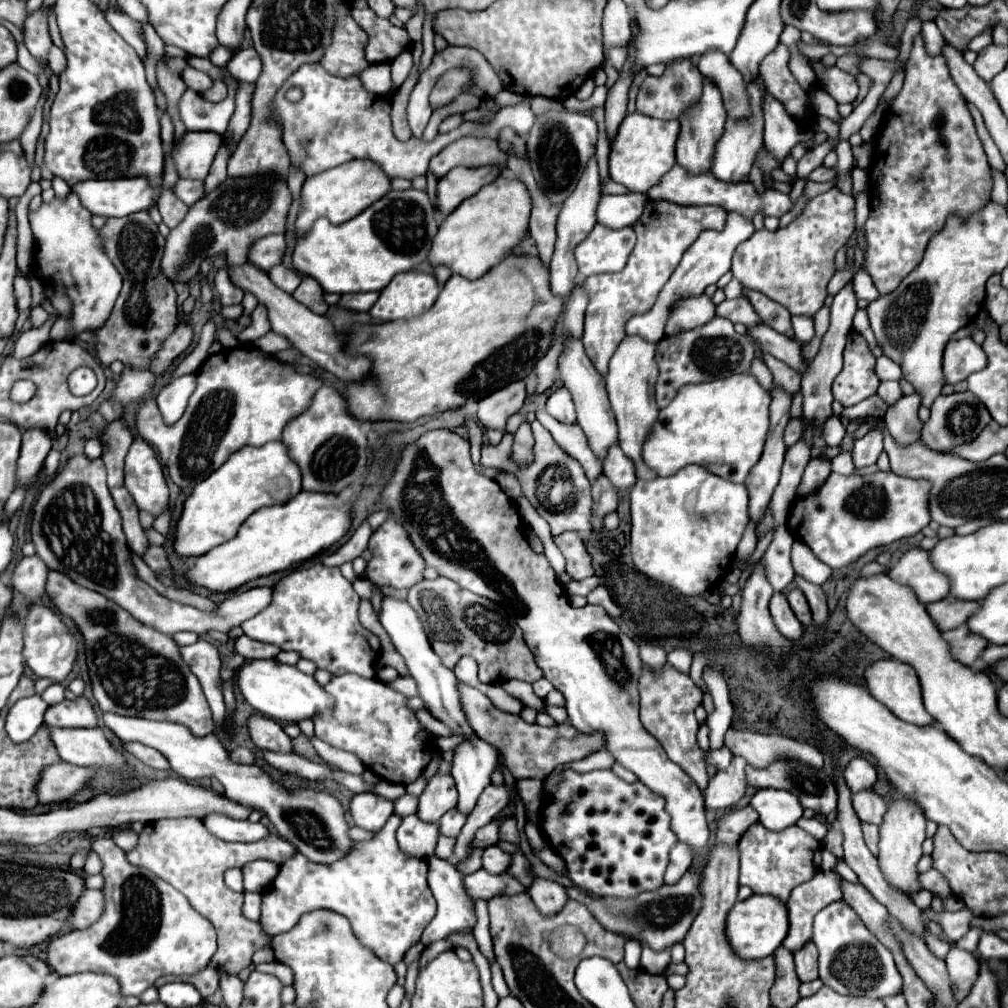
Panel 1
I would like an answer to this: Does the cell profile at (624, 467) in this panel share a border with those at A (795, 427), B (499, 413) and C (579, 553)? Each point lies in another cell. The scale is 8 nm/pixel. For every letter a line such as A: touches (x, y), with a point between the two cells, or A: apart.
A: apart
B: apart
C: apart

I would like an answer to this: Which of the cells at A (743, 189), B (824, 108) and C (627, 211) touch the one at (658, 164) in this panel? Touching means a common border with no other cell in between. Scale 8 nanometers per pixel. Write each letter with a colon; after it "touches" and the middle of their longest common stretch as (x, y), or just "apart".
A: touches (661, 177)
B: apart
C: touches (637, 191)

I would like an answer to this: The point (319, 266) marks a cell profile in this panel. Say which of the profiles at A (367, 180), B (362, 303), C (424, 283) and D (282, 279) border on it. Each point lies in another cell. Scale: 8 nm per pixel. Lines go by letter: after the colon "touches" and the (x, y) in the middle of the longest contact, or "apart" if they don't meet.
A: touches (346, 220)
B: touches (359, 292)
C: touches (396, 274)
D: touches (298, 271)

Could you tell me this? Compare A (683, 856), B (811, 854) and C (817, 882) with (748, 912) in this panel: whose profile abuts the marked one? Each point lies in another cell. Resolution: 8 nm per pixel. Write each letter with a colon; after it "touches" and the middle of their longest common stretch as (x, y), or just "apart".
A: apart
B: touches (772, 896)
C: touches (788, 923)

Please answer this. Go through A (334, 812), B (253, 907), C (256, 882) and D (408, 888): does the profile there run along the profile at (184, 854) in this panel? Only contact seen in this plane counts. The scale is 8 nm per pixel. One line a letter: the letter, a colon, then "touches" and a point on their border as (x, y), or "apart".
A: touches (286, 839)
B: touches (243, 913)
C: touches (261, 859)
D: touches (263, 929)

